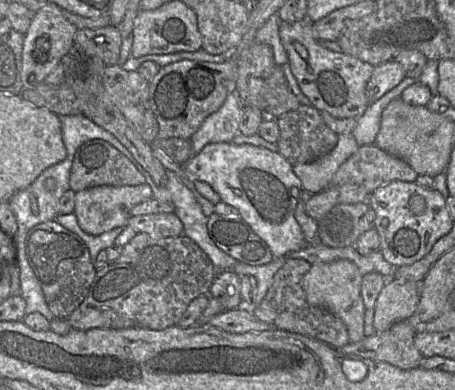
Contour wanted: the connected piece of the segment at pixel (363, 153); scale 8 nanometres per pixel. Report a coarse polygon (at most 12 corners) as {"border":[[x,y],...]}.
{"border":[[362,145],[329,186],[363,186],[369,195],[394,180],[419,174],[378,146]]}

